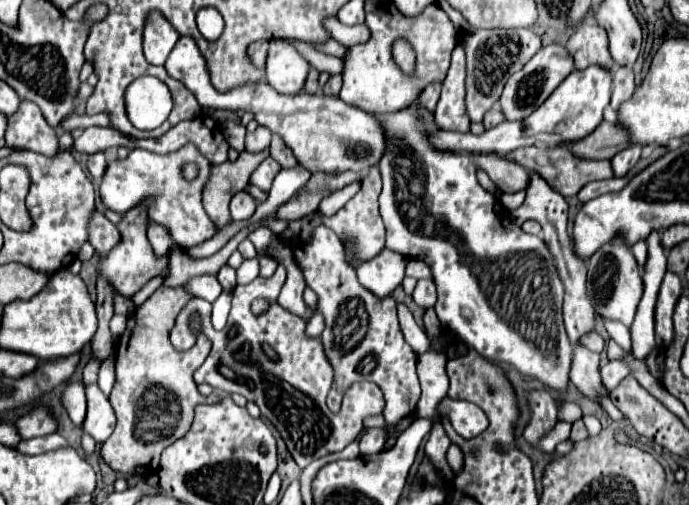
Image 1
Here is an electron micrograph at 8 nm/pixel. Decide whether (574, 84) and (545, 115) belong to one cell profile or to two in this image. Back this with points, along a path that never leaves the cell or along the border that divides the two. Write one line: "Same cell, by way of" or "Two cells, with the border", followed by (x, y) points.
Same cell, by way of (557, 115)

